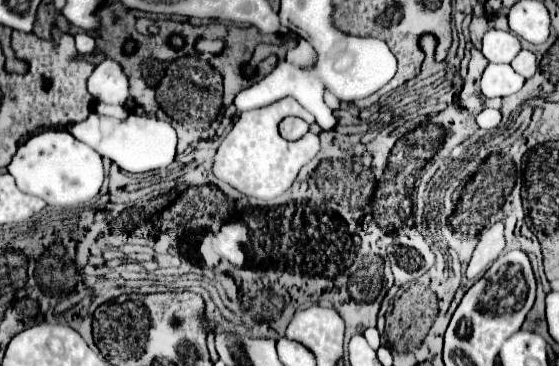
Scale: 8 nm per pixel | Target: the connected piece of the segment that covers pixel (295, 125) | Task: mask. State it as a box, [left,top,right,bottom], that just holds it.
[280,118,308,140]

